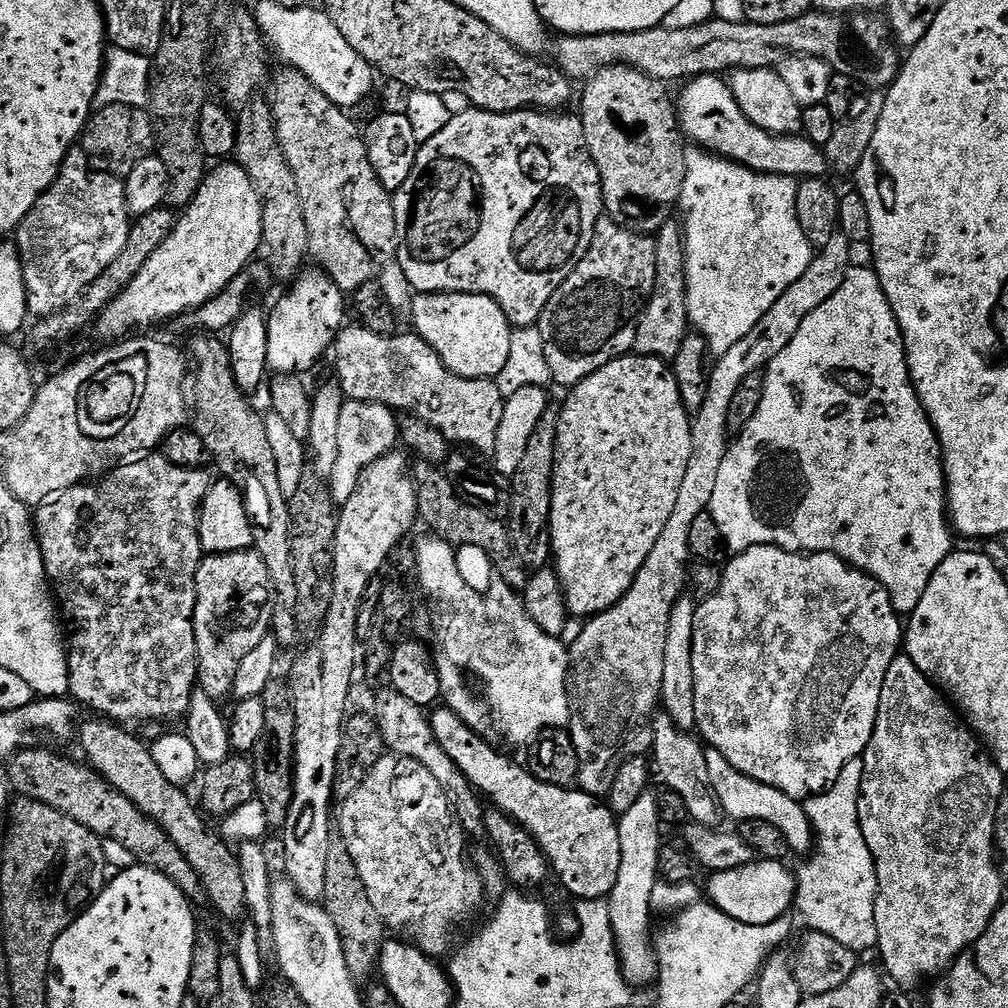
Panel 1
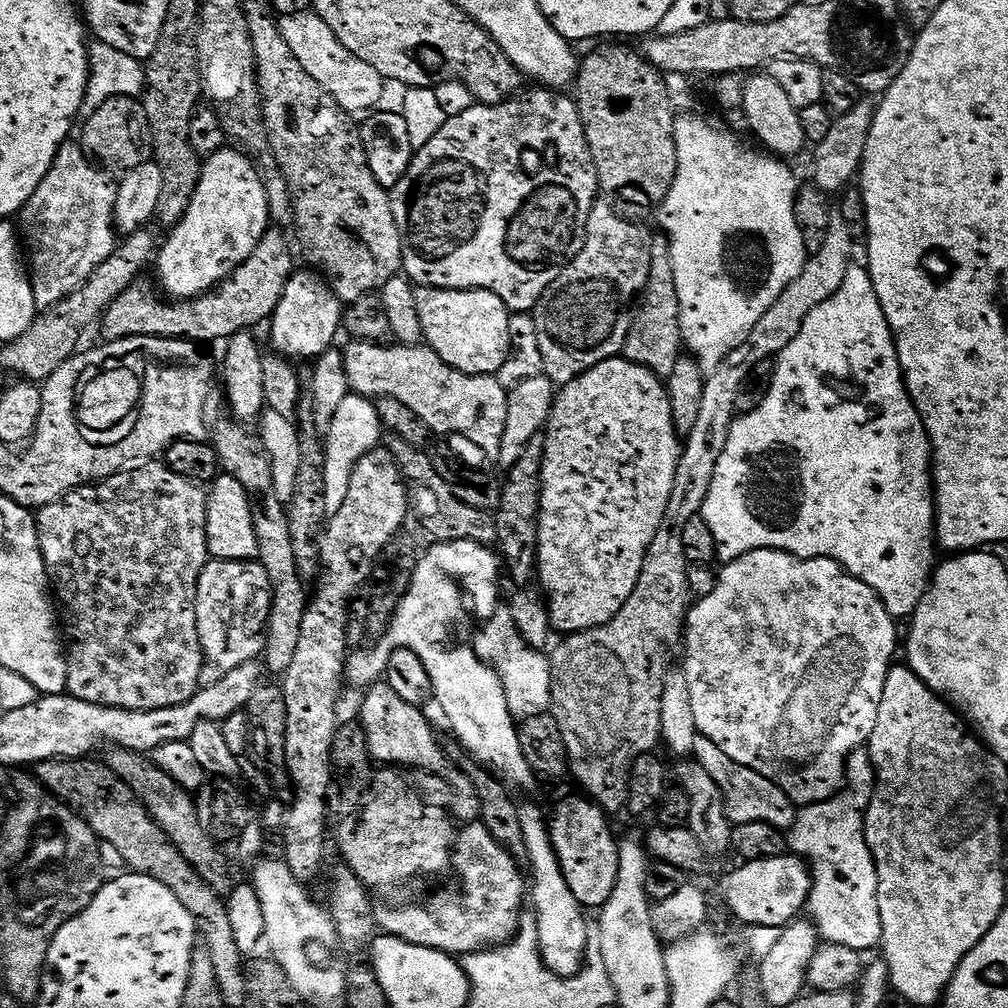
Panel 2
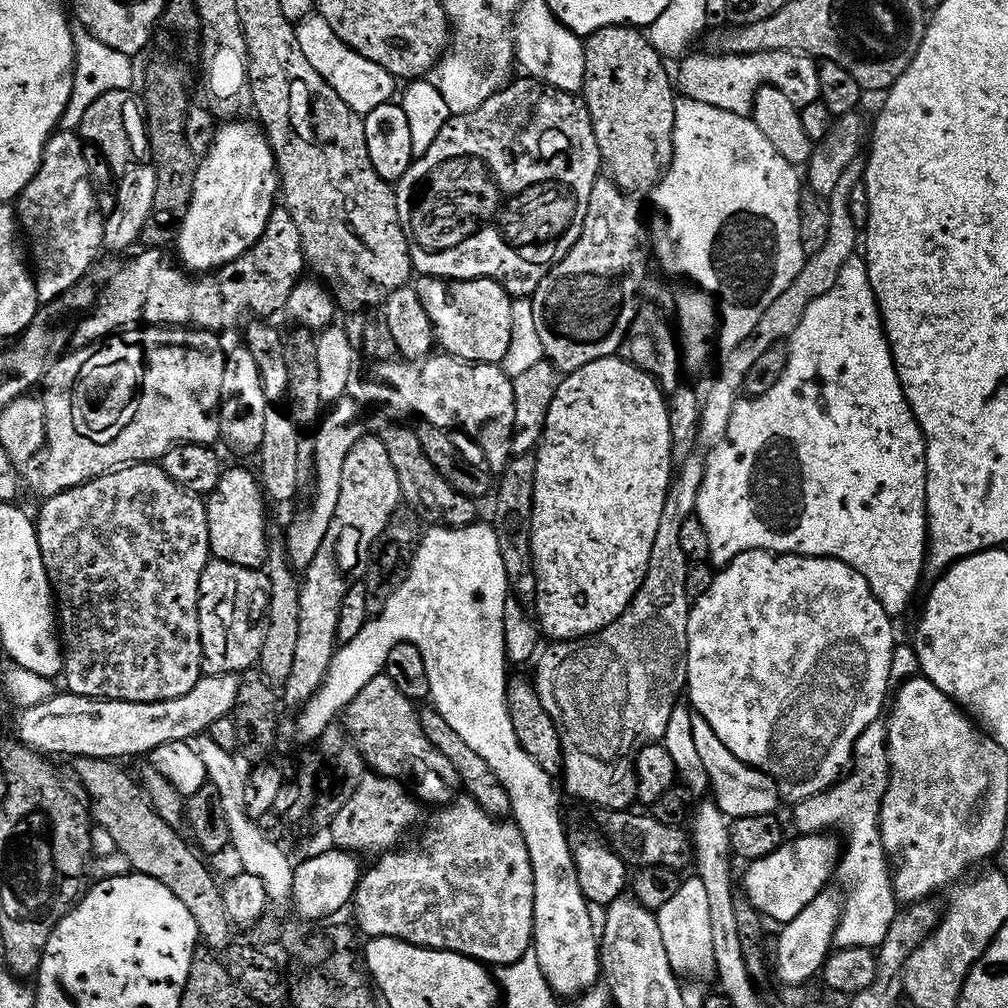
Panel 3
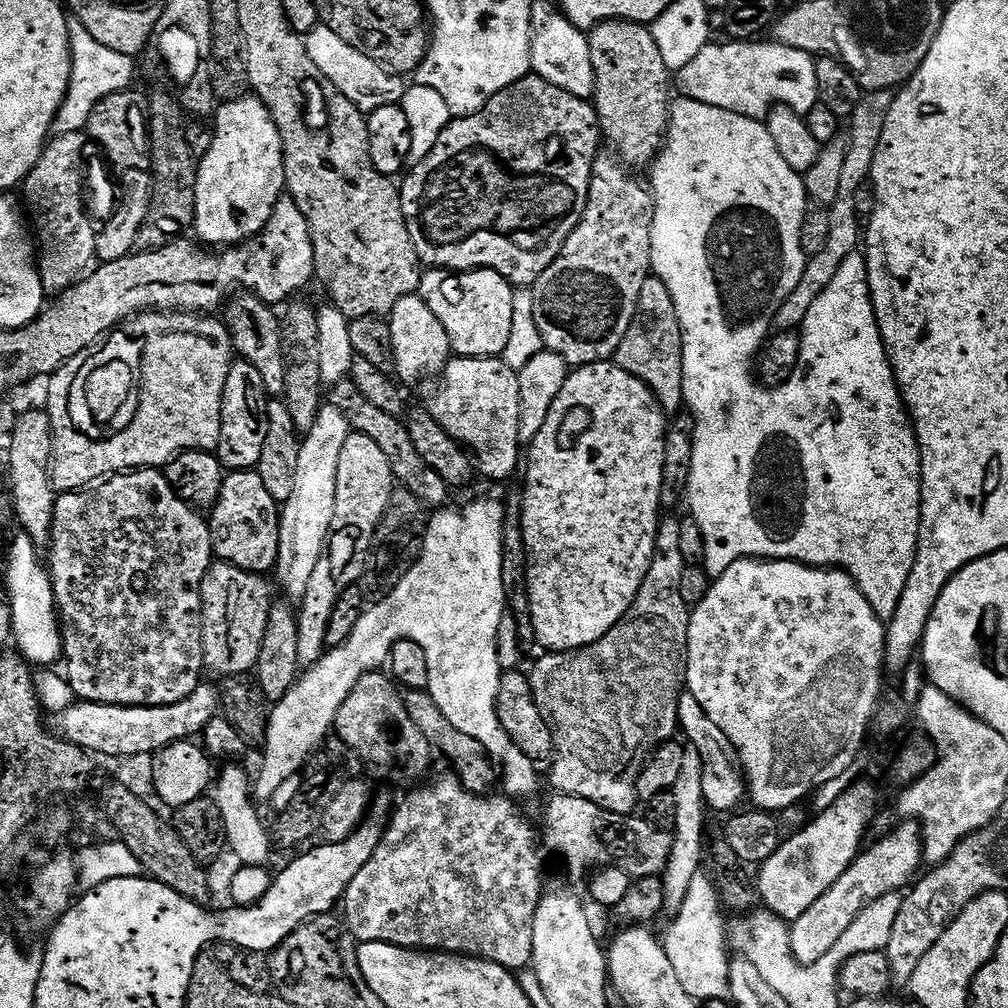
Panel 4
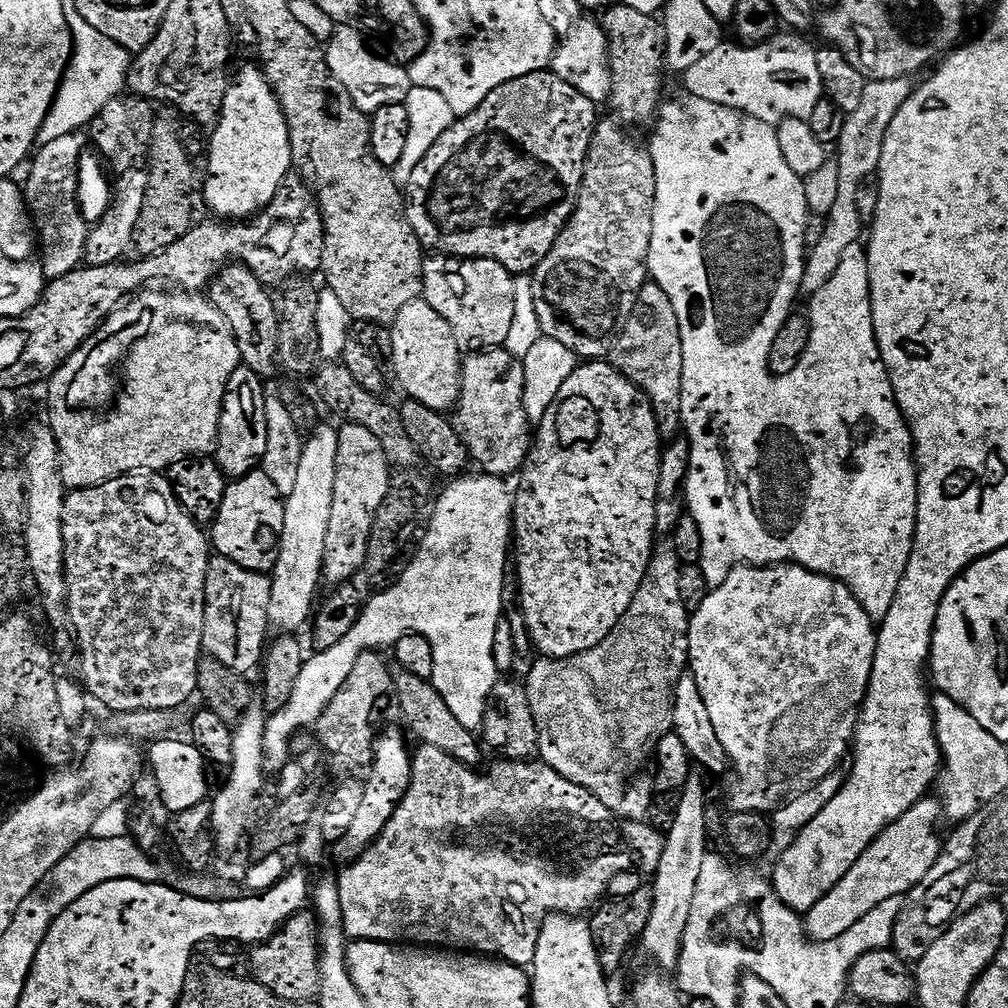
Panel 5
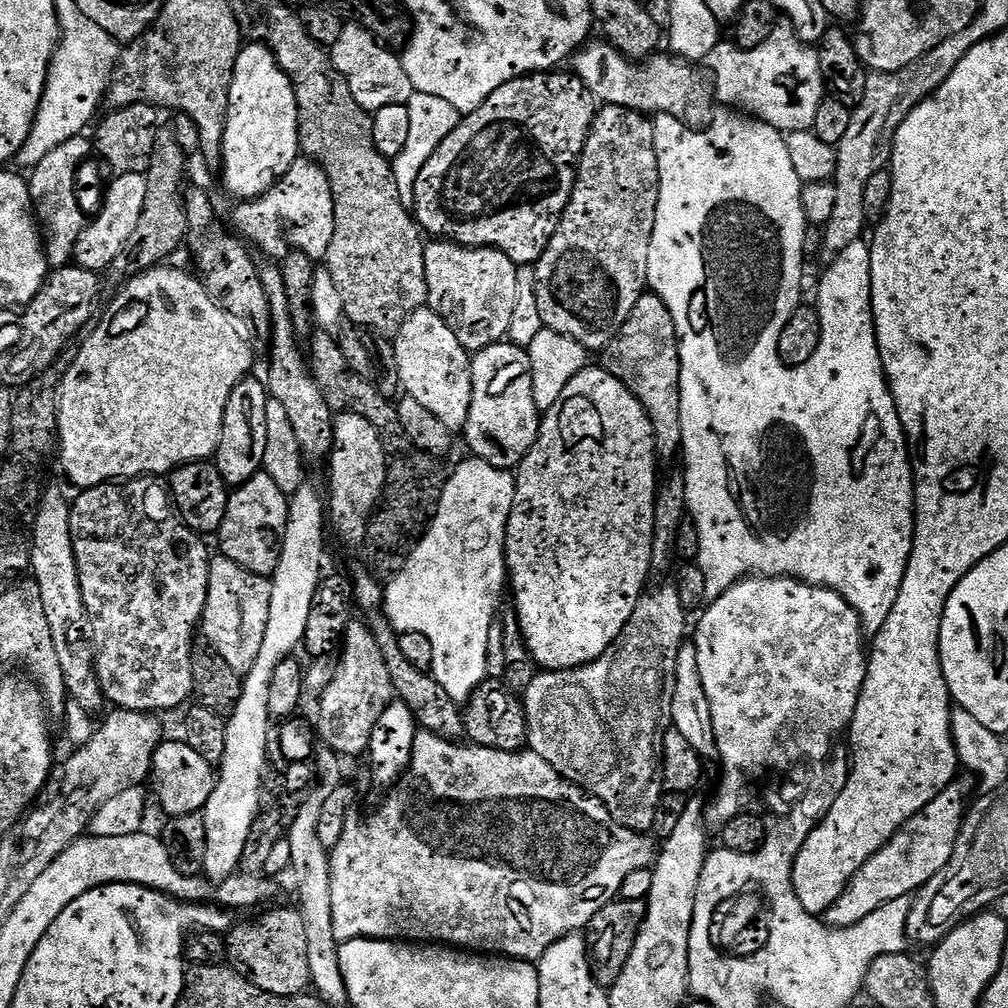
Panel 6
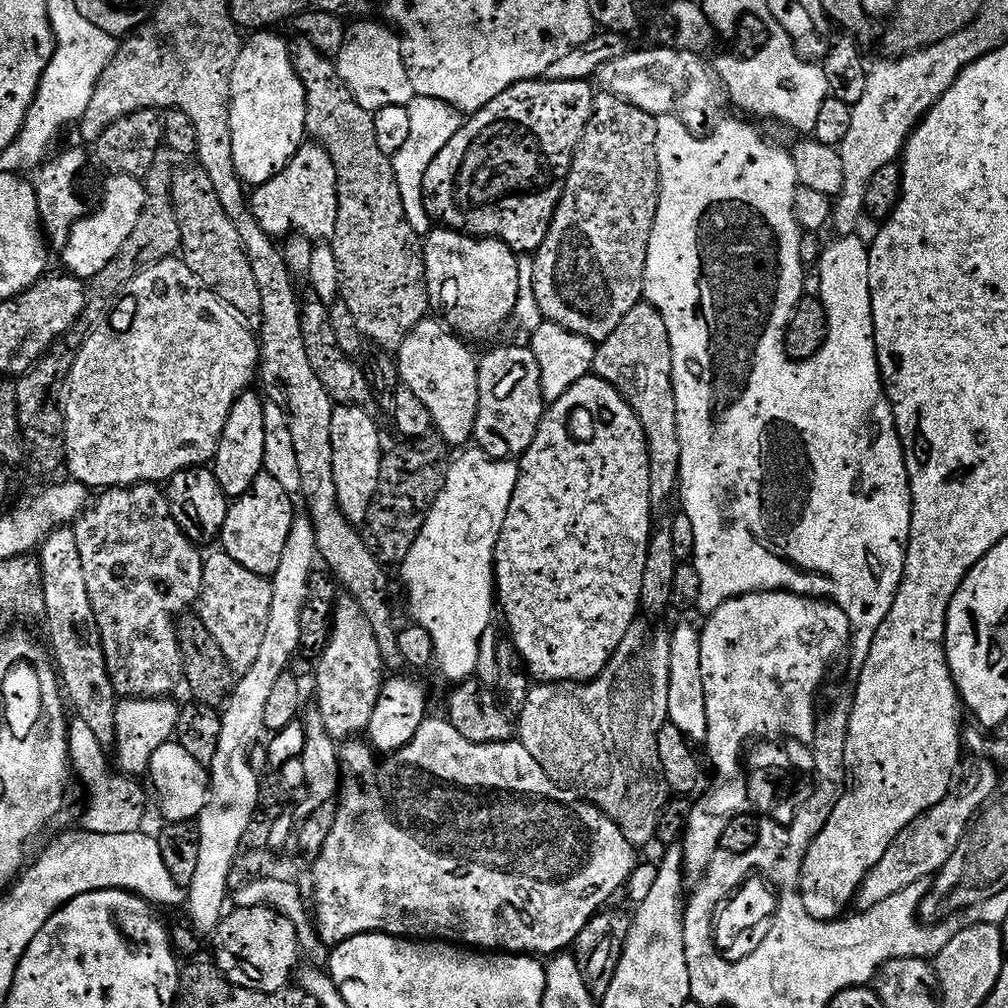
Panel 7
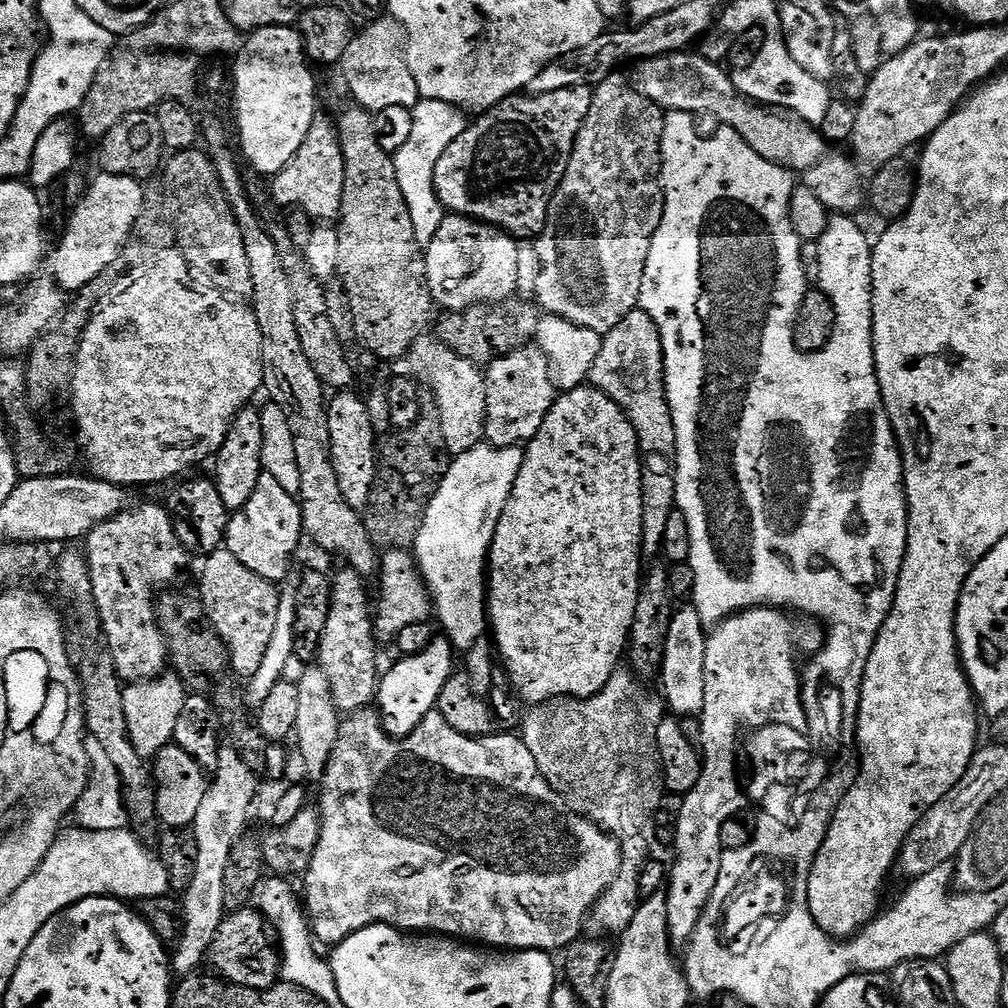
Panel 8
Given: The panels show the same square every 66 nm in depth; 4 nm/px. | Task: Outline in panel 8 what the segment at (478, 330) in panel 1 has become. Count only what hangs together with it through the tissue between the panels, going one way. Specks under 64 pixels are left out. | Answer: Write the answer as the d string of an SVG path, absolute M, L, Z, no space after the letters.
M445 215L424 253L433 301L439 307L441 304L445 313L450 313L513 299L518 292L519 249L520 244L513 237L491 224L482 224L469 216Z

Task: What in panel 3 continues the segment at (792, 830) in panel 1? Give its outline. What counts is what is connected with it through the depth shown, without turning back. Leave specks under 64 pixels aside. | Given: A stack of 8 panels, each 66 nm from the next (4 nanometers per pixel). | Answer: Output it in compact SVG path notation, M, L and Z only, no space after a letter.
M693 715L694 742L698 742L698 754L702 754L702 762L708 771L708 778L711 787L716 788L714 799L721 810L728 815L729 821L738 818L750 818L751 816L771 816L777 810L776 807L782 804L779 792L776 791L776 784L769 776L761 775L755 768L750 768L742 763L734 754L730 754L728 747L720 741L710 730L706 718Z

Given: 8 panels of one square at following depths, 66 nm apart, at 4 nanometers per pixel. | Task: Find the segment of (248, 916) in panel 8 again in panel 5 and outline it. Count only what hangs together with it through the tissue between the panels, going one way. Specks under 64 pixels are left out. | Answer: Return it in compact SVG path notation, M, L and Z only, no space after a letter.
M311 911L291 916L271 938L255 945L251 952L251 975L255 983L272 996L297 1002L317 999L320 990L320 934L317 917Z

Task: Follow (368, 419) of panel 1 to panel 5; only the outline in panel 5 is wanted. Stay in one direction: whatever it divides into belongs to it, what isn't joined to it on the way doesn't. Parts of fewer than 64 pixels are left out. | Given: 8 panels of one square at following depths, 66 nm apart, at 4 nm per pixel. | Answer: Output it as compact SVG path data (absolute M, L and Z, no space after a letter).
M328 424L318 428L304 441L294 491L284 500L280 553L276 569L270 573L272 601L268 623L273 629L280 628L276 630L284 634L299 633L299 628L313 619L312 603L324 575L326 530L330 530L330 506L334 506L334 478L338 466L338 431Z

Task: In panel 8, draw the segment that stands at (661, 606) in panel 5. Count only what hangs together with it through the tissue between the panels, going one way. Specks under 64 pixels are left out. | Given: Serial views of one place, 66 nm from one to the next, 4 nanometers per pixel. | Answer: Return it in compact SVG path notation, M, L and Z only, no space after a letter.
M618 670L606 682L598 694L585 700L561 698L535 705L525 715L522 739L534 754L538 770L546 782L563 798L573 813L585 820L593 820L603 832L614 837L620 844L620 869L607 890L596 899L586 921L586 932L592 938L619 937L634 922L636 907L642 899L640 894L640 871L644 869L656 844L656 811L664 801L664 767L658 750L658 726L666 719L666 705L659 695L643 688L635 672Z

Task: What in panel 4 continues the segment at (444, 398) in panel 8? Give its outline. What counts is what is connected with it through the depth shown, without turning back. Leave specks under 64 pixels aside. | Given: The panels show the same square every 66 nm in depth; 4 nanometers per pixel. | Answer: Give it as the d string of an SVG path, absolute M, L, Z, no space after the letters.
M417 293L400 298L395 303L394 310L388 315L393 339L394 360L397 379L406 385L413 380L422 380L426 376L437 377L443 373L446 364L452 358L452 343L442 322L435 317L434 312L426 305L424 299Z

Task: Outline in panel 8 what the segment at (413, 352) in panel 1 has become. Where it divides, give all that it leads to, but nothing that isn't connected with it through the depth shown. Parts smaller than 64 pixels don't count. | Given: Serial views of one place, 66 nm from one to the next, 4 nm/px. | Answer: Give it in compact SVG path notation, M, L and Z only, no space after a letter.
M535 346L519 348L499 357L487 367L488 421L484 440L493 448L515 448L527 445L542 430L546 414L558 399L556 381L546 354Z

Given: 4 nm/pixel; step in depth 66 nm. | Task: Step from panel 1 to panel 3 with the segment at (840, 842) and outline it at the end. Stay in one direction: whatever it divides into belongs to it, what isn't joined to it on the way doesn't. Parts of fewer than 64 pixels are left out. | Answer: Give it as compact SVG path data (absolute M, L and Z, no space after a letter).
M877 722L858 738L850 775L834 788L799 801L796 808L796 832L828 834L831 828L848 832L848 849L844 848L838 864L841 876L852 889L843 901L840 925L836 931L836 948L877 949L884 944L890 926L900 912L900 902L893 877L888 877L889 857L880 834L880 807L888 789L892 768L888 765L888 726Z

